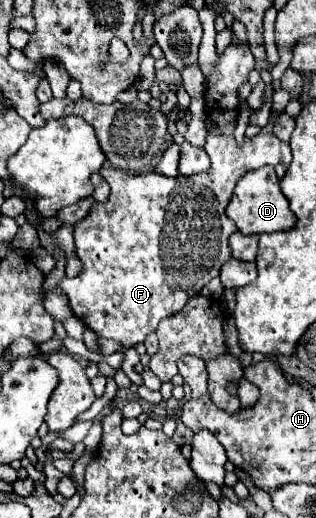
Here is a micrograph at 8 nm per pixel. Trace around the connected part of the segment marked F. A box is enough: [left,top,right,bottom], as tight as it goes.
[60,22,292,348]

